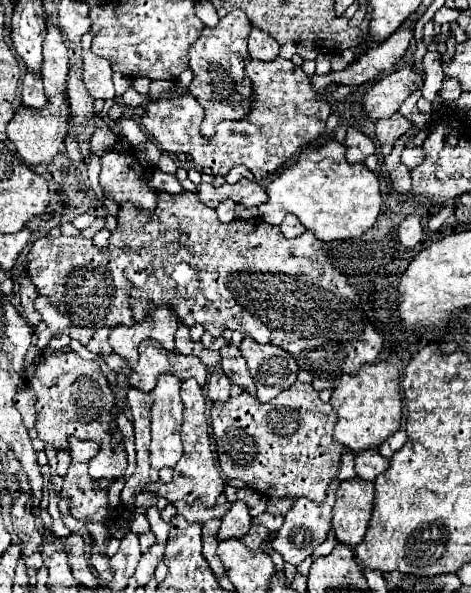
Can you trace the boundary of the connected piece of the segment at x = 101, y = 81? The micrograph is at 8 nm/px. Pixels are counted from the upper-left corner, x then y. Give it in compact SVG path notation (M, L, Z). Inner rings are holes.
M86 32L82 36L82 80L86 84L86 90L92 98L100 98L100 100L106 100L106 98L114 98L116 92L114 92L114 86L112 86L112 68L110 64L96 56L92 50L90 50L90 44L92 44L92 38L94 34L92 32Z

